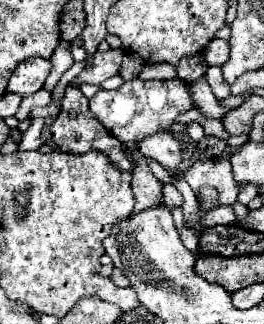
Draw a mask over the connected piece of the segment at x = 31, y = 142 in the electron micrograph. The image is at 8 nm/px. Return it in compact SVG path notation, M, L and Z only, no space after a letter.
M32 118L32 126L24 132L22 136L22 142L18 146L18 152L26 152L26 150L38 150L42 146L42 140L40 140L40 134L42 134L42 128L46 124L46 118Z

